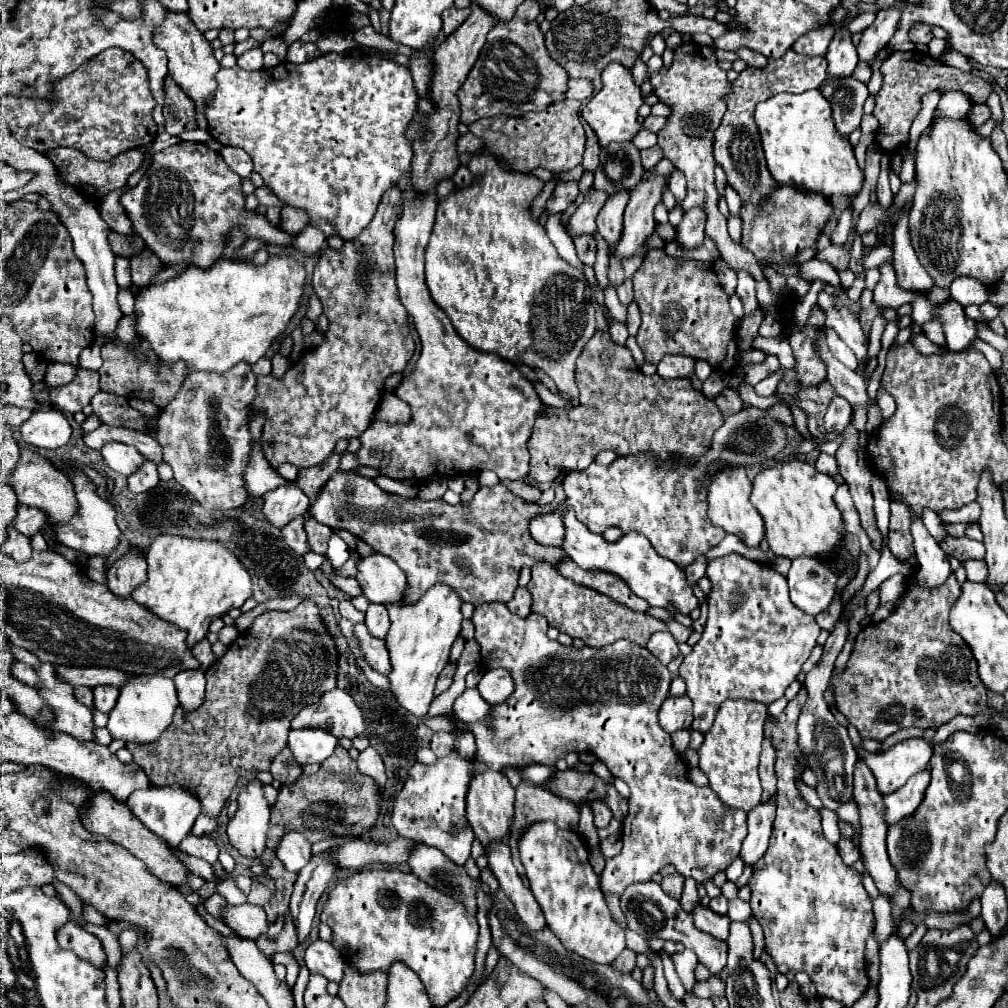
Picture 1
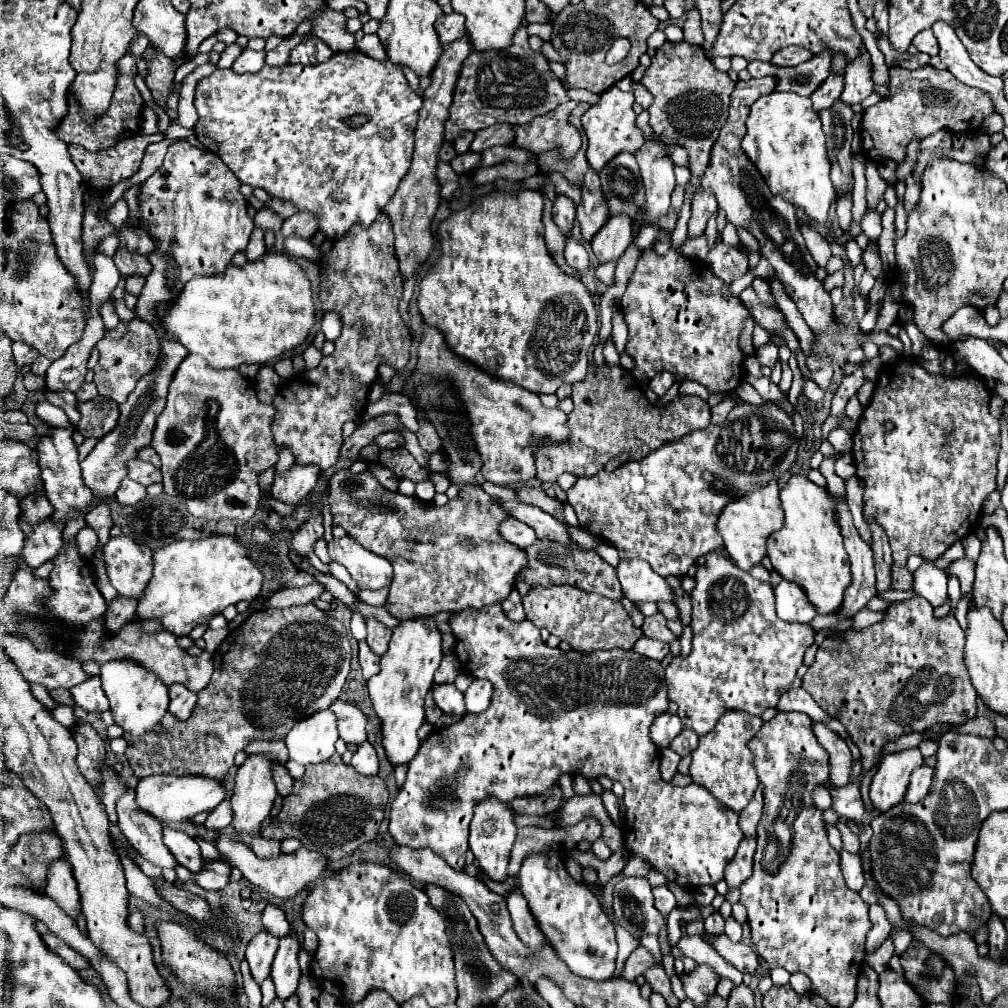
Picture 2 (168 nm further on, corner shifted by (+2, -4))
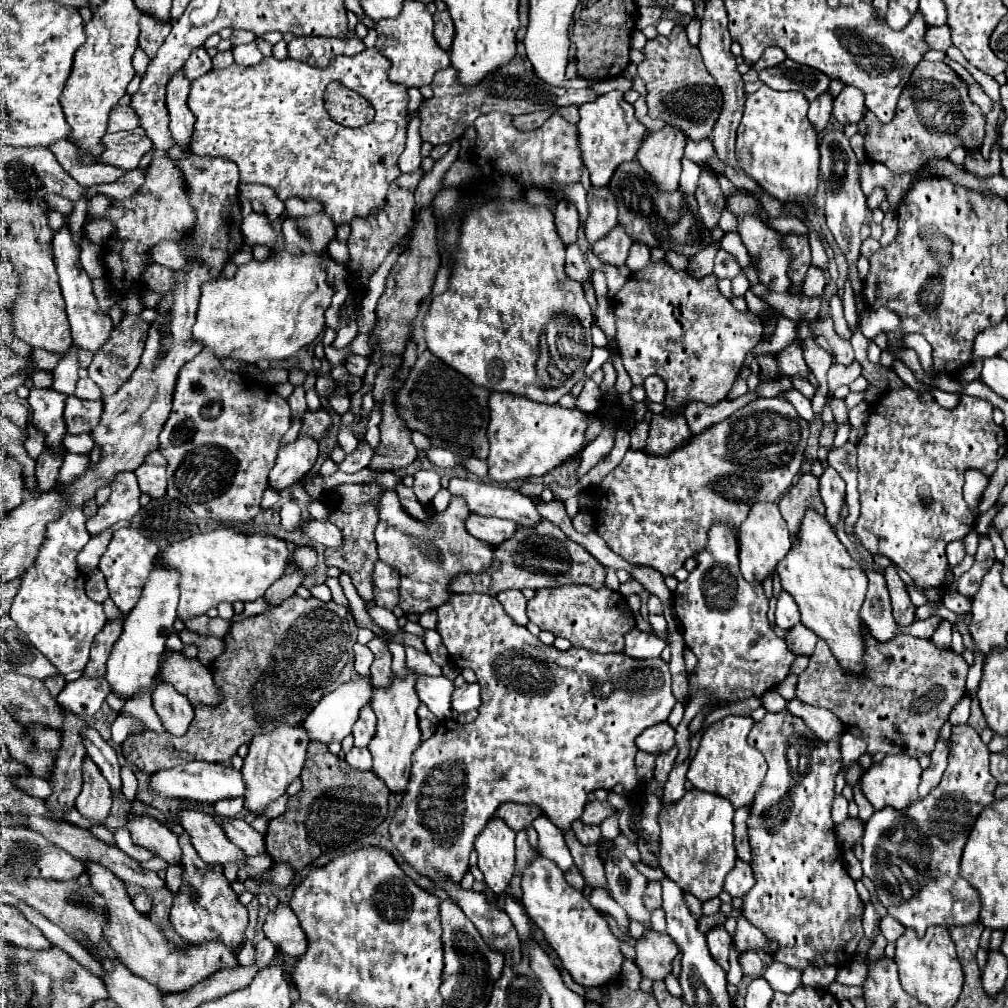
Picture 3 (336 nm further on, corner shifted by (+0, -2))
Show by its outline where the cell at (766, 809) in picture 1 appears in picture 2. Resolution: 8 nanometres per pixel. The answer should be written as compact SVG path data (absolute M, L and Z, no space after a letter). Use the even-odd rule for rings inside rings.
M755 839L741 841L733 861L725 867L725 883L729 887L739 887L743 881L747 881L751 877L753 853L755 853Z

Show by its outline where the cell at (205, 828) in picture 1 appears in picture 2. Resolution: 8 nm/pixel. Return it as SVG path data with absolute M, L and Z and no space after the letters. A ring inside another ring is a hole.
M225 799L223 803L219 803L217 809L213 809L213 811L209 813L209 817L207 817L207 821L205 821L205 827L207 827L209 831L221 831L221 829L225 829L227 825L231 825L231 821L233 821L231 803L229 803L229 799Z

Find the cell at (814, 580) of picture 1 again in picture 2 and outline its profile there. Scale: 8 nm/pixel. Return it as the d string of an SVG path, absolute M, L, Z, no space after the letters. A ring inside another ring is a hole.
M781 581L775 587L775 603L779 619L789 623L809 623L817 615L803 589L791 581Z

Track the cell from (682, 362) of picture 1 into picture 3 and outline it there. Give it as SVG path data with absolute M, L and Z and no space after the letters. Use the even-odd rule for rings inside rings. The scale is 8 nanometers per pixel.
M651 375L645 379L645 391L647 391L647 399L655 401L655 403L663 403L665 401L665 381L657 375Z

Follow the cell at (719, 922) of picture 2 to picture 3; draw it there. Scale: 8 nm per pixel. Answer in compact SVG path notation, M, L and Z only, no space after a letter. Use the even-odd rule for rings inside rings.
M715 925L713 929L709 929L709 931L705 933L705 937L707 937L707 945L709 945L709 951L711 951L713 959L715 959L727 973L730 968L727 959L729 959L731 935L725 931L723 925Z

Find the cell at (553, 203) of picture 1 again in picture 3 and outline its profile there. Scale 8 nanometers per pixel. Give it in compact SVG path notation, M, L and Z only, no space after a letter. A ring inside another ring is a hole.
M561 199L553 213L555 213L555 225L557 225L557 233L559 233L561 241L565 245L577 241L577 229L579 229L579 211L577 211L577 207L571 201Z

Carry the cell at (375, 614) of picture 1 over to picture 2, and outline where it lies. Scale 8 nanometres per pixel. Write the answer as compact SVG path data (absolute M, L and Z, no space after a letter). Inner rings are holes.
M367 619L367 643L375 655L383 655L387 651L391 639L391 629L387 629L377 619Z

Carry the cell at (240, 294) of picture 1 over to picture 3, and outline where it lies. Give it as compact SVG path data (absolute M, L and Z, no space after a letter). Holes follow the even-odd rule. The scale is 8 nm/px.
M277 255L265 261L251 259L241 265L231 279L213 279L201 285L201 301L197 307L197 321L193 327L193 339L213 351L219 359L231 357L245 363L257 363L259 359L287 359L305 345L313 343L325 327L325 309L331 305L333 287L327 283L327 273L321 267L317 255L281 259Z

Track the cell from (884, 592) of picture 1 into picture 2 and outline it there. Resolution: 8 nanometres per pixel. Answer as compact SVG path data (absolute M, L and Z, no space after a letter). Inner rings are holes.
M883 371L875 393L871 397L871 403L867 405L865 413L859 419L859 427L853 435L853 443L855 443L855 467L857 467L857 477L863 483L863 519L867 523L871 523L871 519L883 527L883 531L889 537L891 549L893 549L893 589L911 589L913 583L913 573L907 569L907 559L911 555L919 555L923 559L931 559L935 561L945 549L949 549L953 543L957 543L959 539L963 539L965 535L969 535L975 527L977 527L977 519L981 517L981 505L985 501L985 497L995 489L995 475L997 475L997 455L1001 449L1000 443L1000 421L995 419L989 413L989 391L985 387L983 381L979 381L975 375L967 375L967 377L959 377L959 379L949 379L949 377L933 377L927 375L925 371L925 385L915 385L915 379L909 375L893 375L891 371ZM885 423L893 423L893 429L887 431Z

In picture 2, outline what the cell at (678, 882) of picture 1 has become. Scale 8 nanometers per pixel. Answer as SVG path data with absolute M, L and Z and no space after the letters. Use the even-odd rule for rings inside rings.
M658 886L652 889L655 909L663 911L667 915L671 909L675 909L675 895L669 891L667 886Z

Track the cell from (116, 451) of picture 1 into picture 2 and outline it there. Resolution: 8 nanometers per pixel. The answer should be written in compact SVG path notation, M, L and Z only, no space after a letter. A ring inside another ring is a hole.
M133 459L131 463L127 463L129 467L129 475L133 481L149 487L153 483L159 483L161 481L161 471L157 467L153 467L151 463L147 461L141 461L141 459Z

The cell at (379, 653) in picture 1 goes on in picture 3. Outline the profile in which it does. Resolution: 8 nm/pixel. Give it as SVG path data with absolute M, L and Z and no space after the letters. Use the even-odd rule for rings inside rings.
M359 643L353 645L353 651L355 651L355 669L357 669L357 673L363 675L363 677L369 677L369 667L375 659L373 653L369 651L369 647L359 645Z

